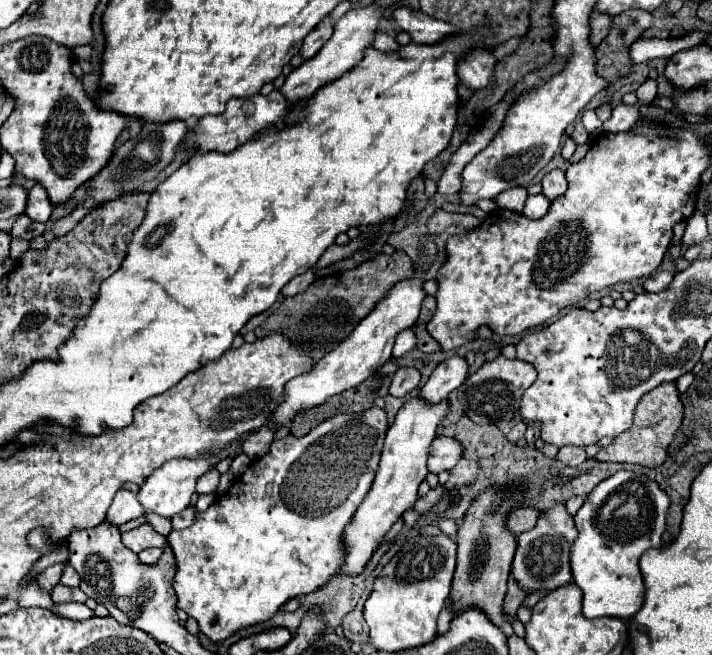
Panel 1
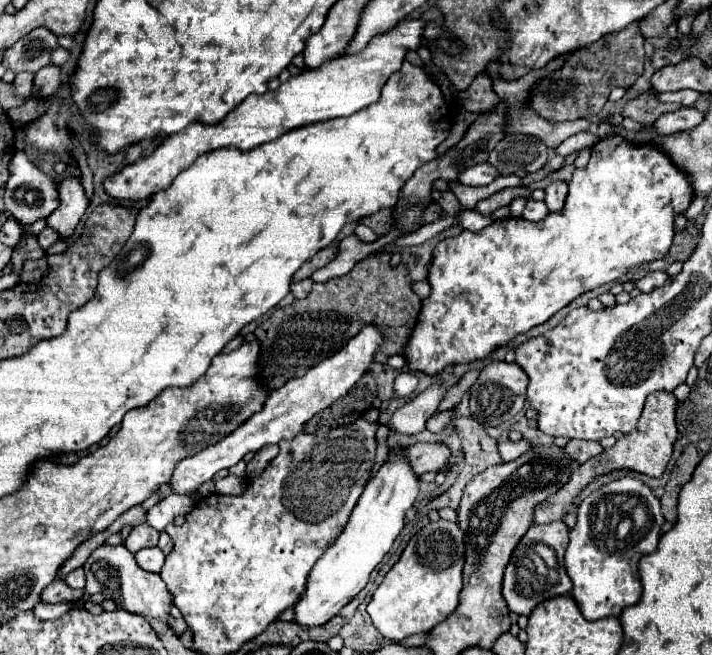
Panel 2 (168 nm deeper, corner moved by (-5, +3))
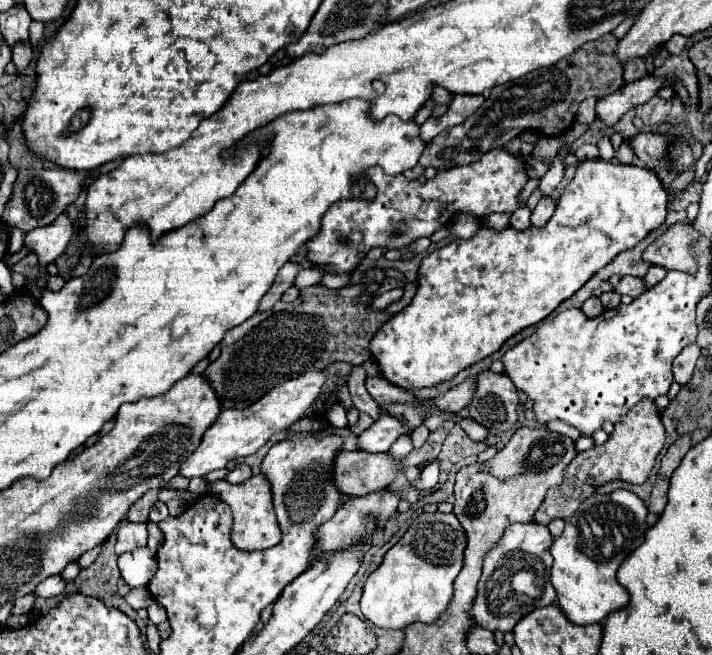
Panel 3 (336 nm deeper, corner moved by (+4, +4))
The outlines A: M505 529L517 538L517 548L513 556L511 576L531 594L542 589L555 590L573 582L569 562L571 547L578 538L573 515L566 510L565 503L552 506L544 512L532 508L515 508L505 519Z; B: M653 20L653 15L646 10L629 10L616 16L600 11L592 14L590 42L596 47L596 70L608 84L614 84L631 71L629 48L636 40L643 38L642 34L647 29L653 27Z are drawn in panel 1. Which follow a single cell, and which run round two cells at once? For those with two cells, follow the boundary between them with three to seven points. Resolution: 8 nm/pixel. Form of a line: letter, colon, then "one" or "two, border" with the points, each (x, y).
A: two, border (541, 512), (533, 527), (516, 537)
B: two, border (614, 16), (607, 35), (595, 46)

